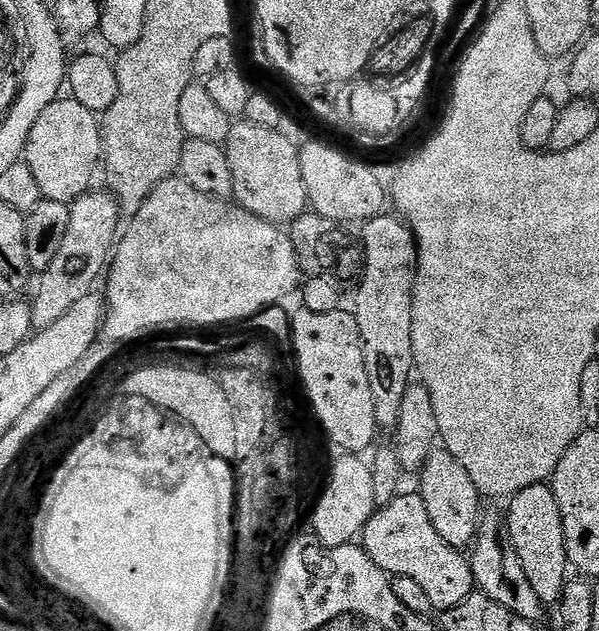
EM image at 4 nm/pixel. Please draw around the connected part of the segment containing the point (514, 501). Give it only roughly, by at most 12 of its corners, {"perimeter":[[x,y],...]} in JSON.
{"perimeter":[[553,490],[508,498],[509,538],[527,583],[556,606],[571,566]]}

